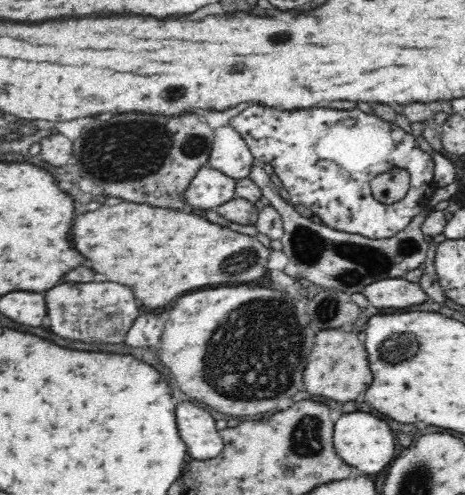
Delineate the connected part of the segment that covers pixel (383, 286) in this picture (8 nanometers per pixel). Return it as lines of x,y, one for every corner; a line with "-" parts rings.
386,278
368,284
362,293
372,306
377,308
407,308
413,304
423,304
430,298
419,283
405,278

